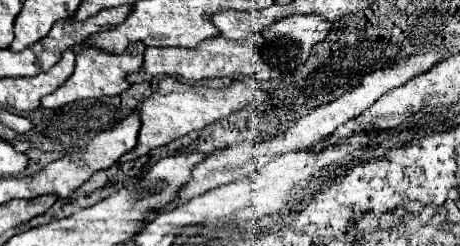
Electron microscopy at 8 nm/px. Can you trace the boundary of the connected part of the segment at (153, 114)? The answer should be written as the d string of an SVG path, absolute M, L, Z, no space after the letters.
M162 78L158 84L158 90L154 94L150 94L136 110L140 116L140 132L138 132L138 144L134 150L130 150L128 154L120 156L120 164L136 160L144 154L148 154L150 150L164 146L192 130L200 130L224 116L230 116L232 112L250 106L250 104L260 104L268 98L268 94L264 90L256 90L256 88L248 88L242 82L232 84L230 88L222 88L222 90L212 90L212 88L204 88L204 86L192 86L186 82L178 82L176 78Z

